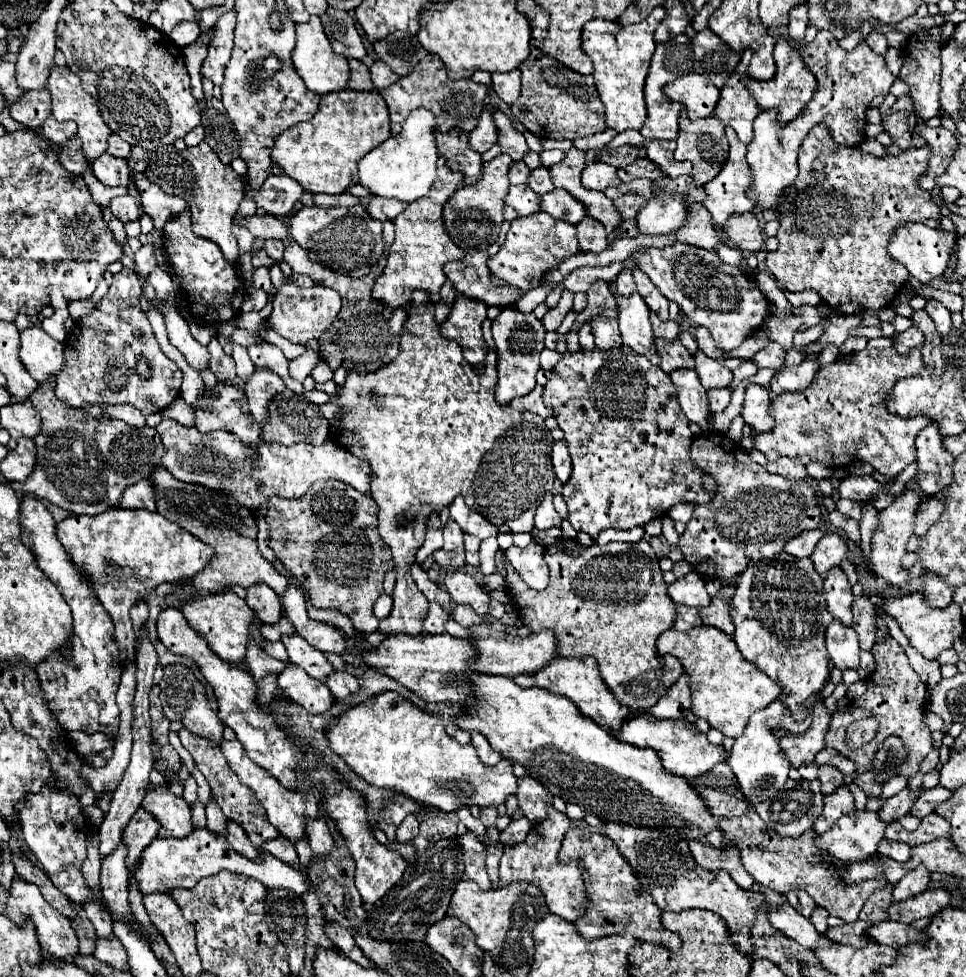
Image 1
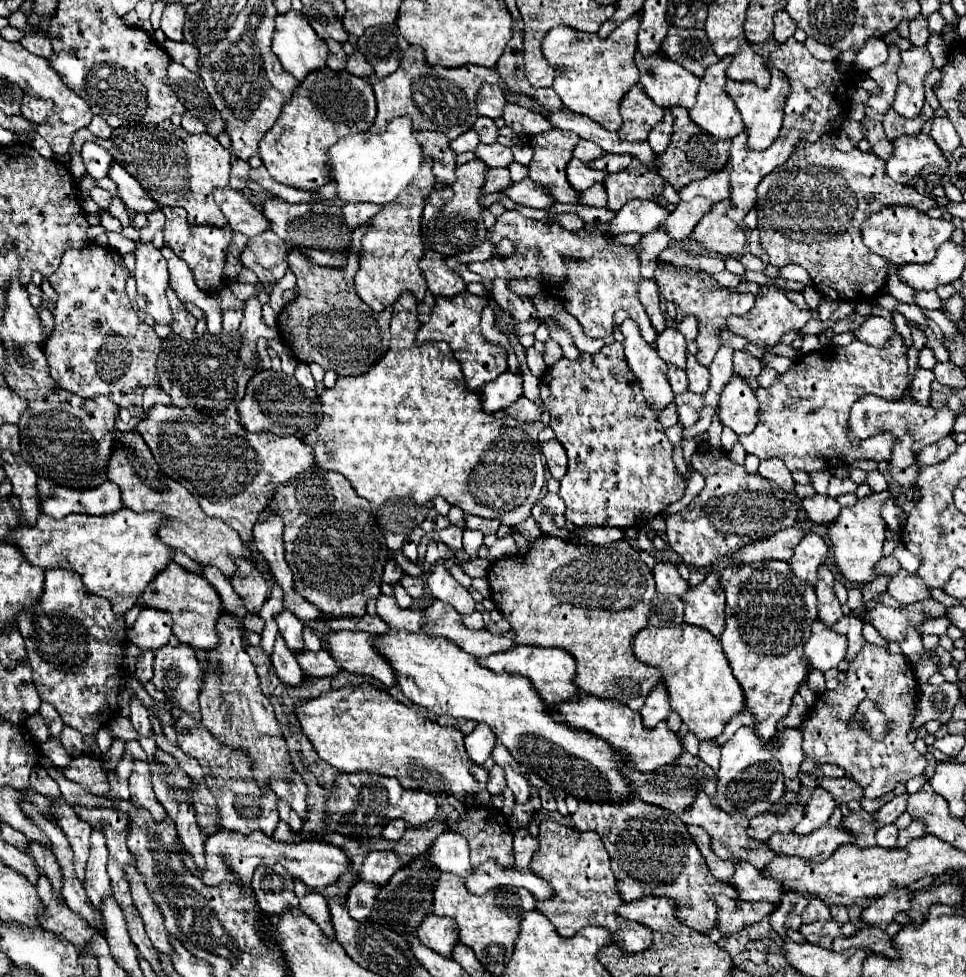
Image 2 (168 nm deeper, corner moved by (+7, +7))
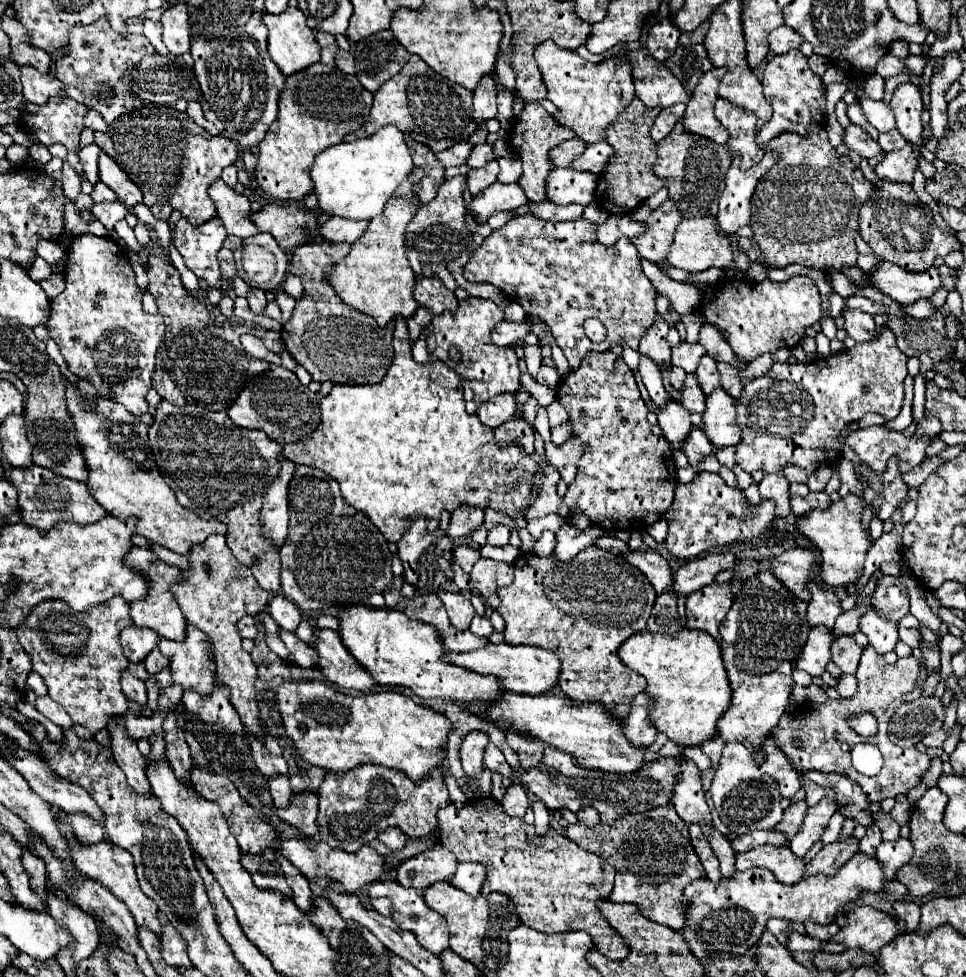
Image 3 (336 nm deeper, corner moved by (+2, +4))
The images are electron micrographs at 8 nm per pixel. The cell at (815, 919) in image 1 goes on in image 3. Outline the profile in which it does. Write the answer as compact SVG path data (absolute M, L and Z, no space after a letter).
M807 921L805 927L807 927L807 935L809 935L809 937L817 937L817 939L821 939L821 941L827 941L829 937L833 937L833 935L839 931L839 925L837 925L837 923L815 925L815 923Z

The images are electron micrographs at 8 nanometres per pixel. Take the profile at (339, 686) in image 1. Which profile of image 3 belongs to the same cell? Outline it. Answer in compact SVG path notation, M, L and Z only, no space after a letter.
M279 629L279 637L285 643L285 647L289 649L289 653L293 655L293 659L295 659L295 663L299 667L313 669L317 665L317 653L307 643L303 643L295 633L289 633L285 629Z

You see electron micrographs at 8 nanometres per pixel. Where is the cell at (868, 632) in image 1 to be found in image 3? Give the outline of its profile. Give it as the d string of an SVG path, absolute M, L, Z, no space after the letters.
M845 635L845 637L835 639L833 649L831 649L831 659L841 669L841 673L855 673L861 651L863 649L853 641L853 637Z

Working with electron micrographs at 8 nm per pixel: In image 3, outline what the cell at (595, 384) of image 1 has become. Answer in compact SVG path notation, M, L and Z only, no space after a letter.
M611 351L587 353L581 361L581 367L573 371L565 381L561 381L557 399L569 411L573 435L577 435L585 443L585 453L581 457L577 477L563 497L567 507L571 511L581 509L593 525L607 531L633 531L659 521L673 503L673 489L677 481L673 453L663 437L651 433L651 425L647 423L649 411L641 395L635 393L635 377L623 363L623 359L613 355Z

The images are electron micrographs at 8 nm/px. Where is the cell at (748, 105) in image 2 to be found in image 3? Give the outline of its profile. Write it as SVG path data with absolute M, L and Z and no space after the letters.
M717 99L715 117L729 131L729 153L741 159L741 169L749 169L763 159L763 151L755 143L757 117L751 111L739 109L725 99Z

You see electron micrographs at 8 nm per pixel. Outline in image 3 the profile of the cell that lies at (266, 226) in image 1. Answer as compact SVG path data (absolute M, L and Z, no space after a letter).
M217 179L209 187L209 197L217 209L215 217L221 219L221 223L225 225L229 235L247 239L247 237L253 237L259 233L257 229L253 229L253 223L247 217L251 213L251 207L249 207L249 199L245 195L235 193L221 179Z

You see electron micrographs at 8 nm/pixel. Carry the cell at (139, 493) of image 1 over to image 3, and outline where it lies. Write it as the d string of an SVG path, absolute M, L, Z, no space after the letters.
M31 465L29 469L11 469L5 473L5 479L17 489L19 493L19 515L21 521L33 525L37 529L51 529L57 521L73 521L79 525L87 525L99 521L107 515L107 511L91 497L87 485L81 481L57 477L49 469L39 465Z

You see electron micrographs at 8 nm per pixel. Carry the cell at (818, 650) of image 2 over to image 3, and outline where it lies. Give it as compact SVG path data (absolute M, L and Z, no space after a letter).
M821 625L813 627L809 631L807 643L805 643L795 667L801 671L807 671L811 677L821 675L825 671L825 665L831 661L831 645L833 645L831 631L821 629Z

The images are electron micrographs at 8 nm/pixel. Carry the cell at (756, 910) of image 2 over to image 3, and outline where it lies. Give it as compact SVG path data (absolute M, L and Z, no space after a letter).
M855 853L833 877L813 875L795 885L777 883L773 873L767 869L737 871L733 877L723 877L717 885L707 879L699 879L683 889L687 911L685 929L681 929L681 935L689 945L689 951L699 961L733 955L741 957L761 939L767 919L781 917L793 923L813 921L819 925L829 925L835 921L835 913L847 903L855 901L859 895L867 891L883 891L883 881L885 877L881 863L863 853Z

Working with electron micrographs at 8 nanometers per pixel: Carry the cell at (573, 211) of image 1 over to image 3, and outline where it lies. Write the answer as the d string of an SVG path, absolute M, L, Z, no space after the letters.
M493 183L489 189L483 189L477 197L473 197L473 201L467 205L467 211L477 223L487 223L493 213L511 211L521 205L527 205L527 197L517 183Z

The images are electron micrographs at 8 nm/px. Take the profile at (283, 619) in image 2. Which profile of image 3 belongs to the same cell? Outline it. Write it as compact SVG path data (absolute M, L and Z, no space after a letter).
M283 595L271 597L267 611L275 619L275 623L287 631L295 631L297 625L301 623L301 613L299 613L297 605L293 605L293 601L289 601Z

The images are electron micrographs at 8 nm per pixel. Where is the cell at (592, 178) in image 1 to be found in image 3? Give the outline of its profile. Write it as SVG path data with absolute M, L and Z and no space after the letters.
M555 167L549 171L549 177L545 181L545 193L547 199L555 205L589 205L595 199L597 189L597 175L575 171L569 167Z

